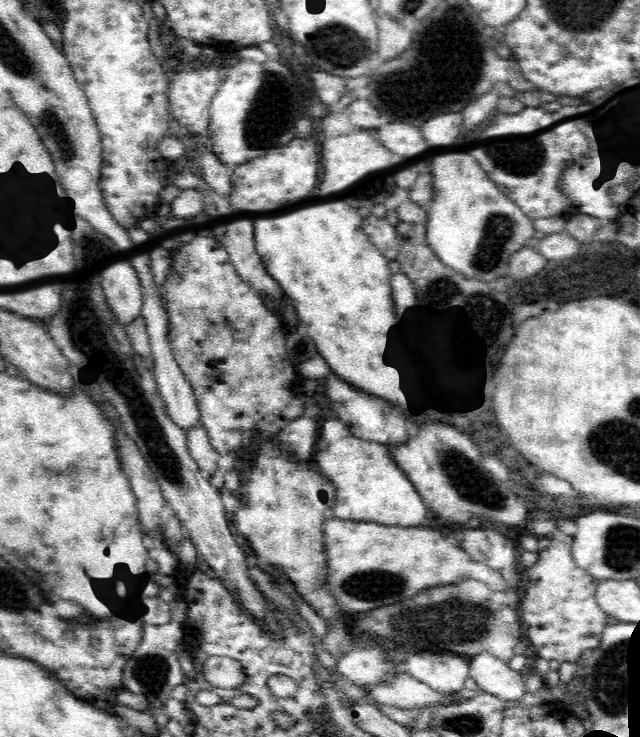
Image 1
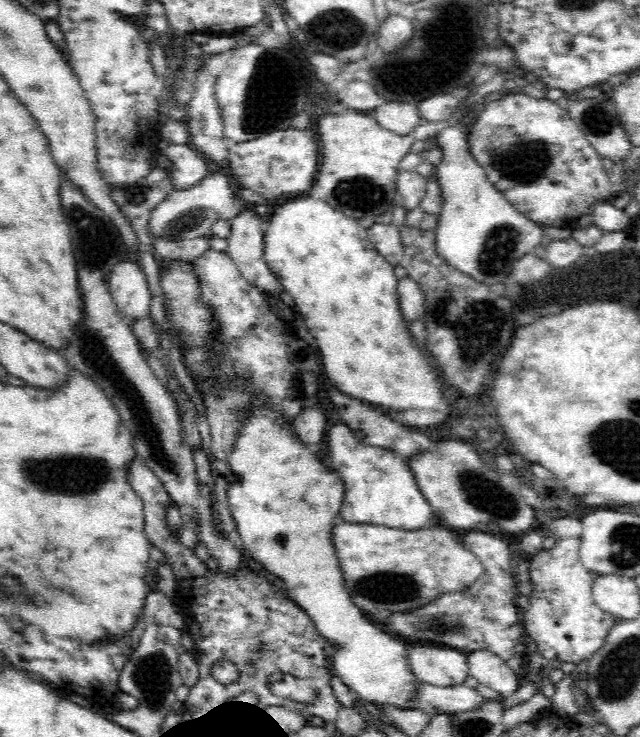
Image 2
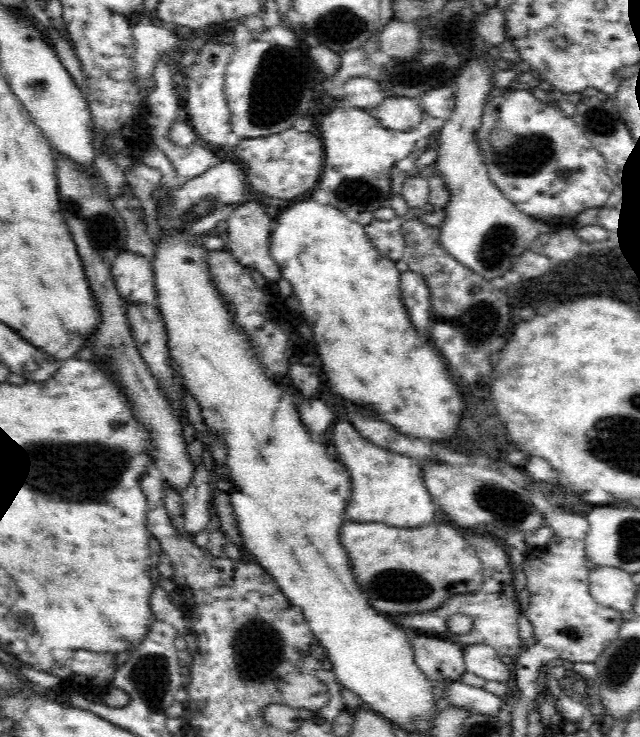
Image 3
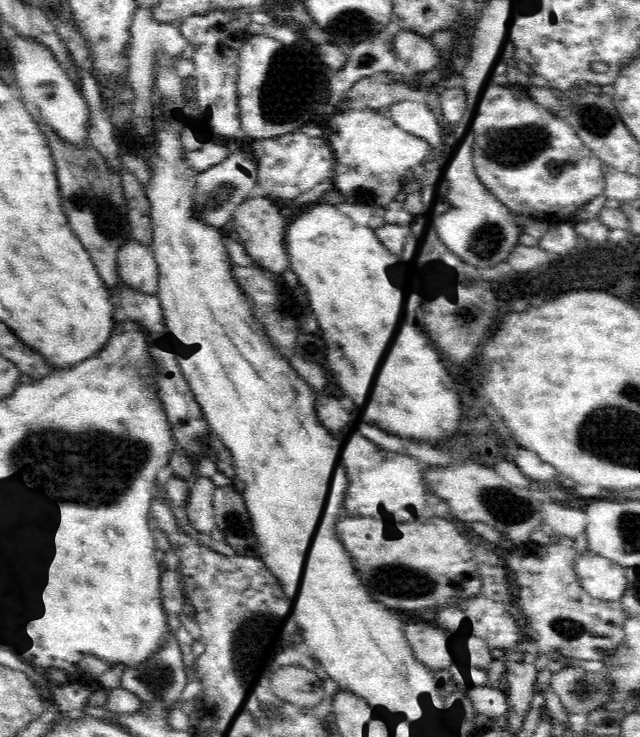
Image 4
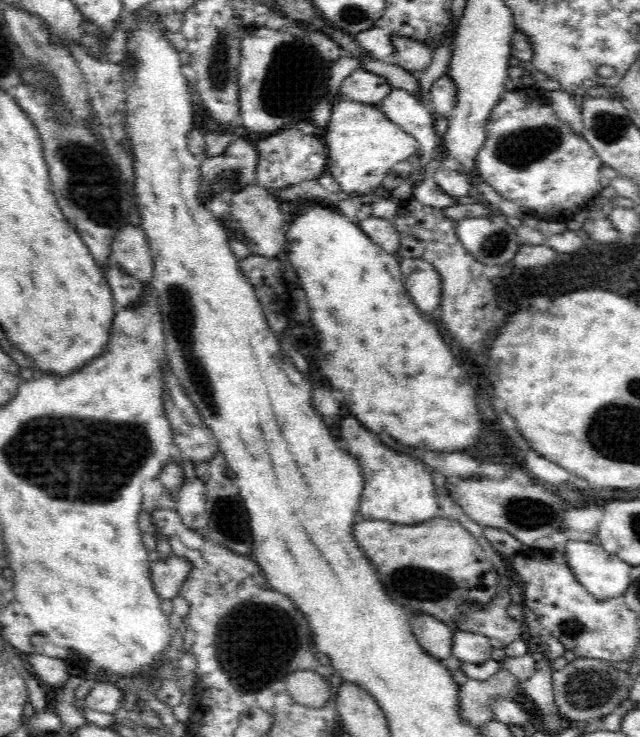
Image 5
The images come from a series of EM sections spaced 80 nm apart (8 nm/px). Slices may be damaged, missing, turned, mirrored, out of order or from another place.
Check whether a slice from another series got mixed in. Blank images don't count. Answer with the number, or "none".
none

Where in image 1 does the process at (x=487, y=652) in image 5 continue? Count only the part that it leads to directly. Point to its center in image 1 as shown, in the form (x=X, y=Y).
(x=494, y=676)

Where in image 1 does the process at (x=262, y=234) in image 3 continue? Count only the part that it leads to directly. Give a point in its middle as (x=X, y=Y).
(x=240, y=239)

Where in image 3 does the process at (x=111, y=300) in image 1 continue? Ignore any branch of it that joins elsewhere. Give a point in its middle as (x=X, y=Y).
(x=133, y=275)

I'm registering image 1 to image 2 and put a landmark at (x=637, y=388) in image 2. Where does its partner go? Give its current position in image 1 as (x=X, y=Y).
(x=635, y=383)

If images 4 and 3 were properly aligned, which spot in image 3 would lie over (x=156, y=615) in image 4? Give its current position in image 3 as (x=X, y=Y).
(x=148, y=612)

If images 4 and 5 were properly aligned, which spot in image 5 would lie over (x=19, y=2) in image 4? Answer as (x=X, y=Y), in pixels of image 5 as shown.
(x=15, y=1)

